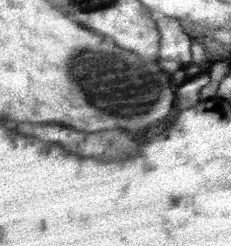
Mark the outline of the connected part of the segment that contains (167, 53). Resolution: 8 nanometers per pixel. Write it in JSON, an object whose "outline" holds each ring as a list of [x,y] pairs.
{"outline":[[[164,17],[158,20],[162,31],[162,50],[159,59],[174,59],[183,62],[187,67],[193,64],[193,44],[191,38],[194,33],[187,34],[181,20]]]}

